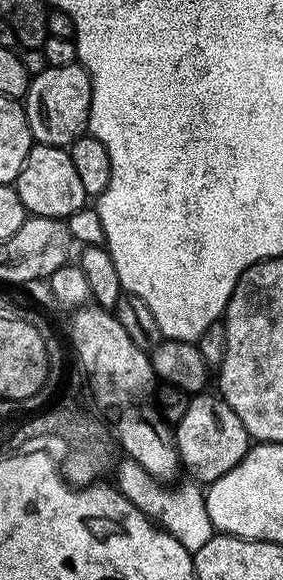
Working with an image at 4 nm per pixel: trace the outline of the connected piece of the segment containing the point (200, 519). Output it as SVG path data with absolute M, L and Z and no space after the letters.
M128 457L124 461L116 480L116 486L122 495L128 497L128 501L132 501L136 509L144 512L163 531L176 537L176 541L180 541L184 549L192 553L204 549L204 545L208 545L208 541L216 532L212 525L212 517L208 517L208 505L203 488L194 481L185 481L186 483L180 484L179 487L170 487L174 485L167 485L163 480L154 479L152 473L143 469L136 460Z

